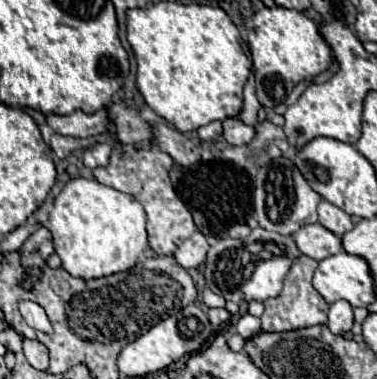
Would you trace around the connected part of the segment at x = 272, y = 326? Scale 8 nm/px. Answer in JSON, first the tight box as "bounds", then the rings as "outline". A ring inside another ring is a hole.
{"bounds":[261,255,329,331],"outline":[[[301,255],[293,263],[289,275],[285,277],[285,285],[283,285],[281,293],[275,299],[265,301],[265,311],[261,315],[261,329],[263,331],[293,331],[293,329],[303,329],[303,327],[327,323],[329,305],[311,285],[311,277],[313,277],[315,269],[317,269],[317,261],[311,257],[305,257],[305,255]]]}

